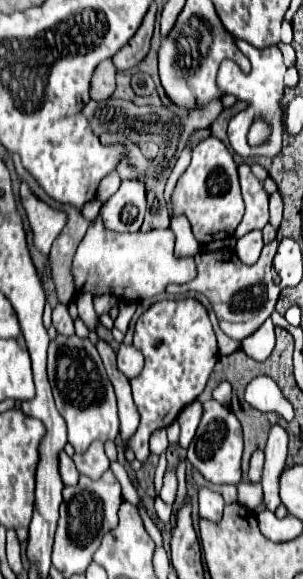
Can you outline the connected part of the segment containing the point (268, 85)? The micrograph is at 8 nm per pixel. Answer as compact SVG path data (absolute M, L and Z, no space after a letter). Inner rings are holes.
M236 39L236 47L250 59L252 71L246 75L246 73L240 71L240 67L234 61L226 59L226 61L220 63L218 77L216 77L216 85L218 85L218 89L224 95L234 95L238 101L244 101L246 103L246 109L242 109L238 115L234 115L230 119L230 123L228 123L228 139L230 139L230 145L232 145L234 153L240 155L242 159L258 156L274 157L282 150L285 138L282 96L285 86L284 73L286 73L286 65L282 61L282 53L280 53L280 49L276 45L266 47L266 49L254 49L254 47L250 47L242 39ZM258 115L259 118L264 118L268 122L272 133L266 143L251 147L246 145L246 129L250 129L253 119Z

